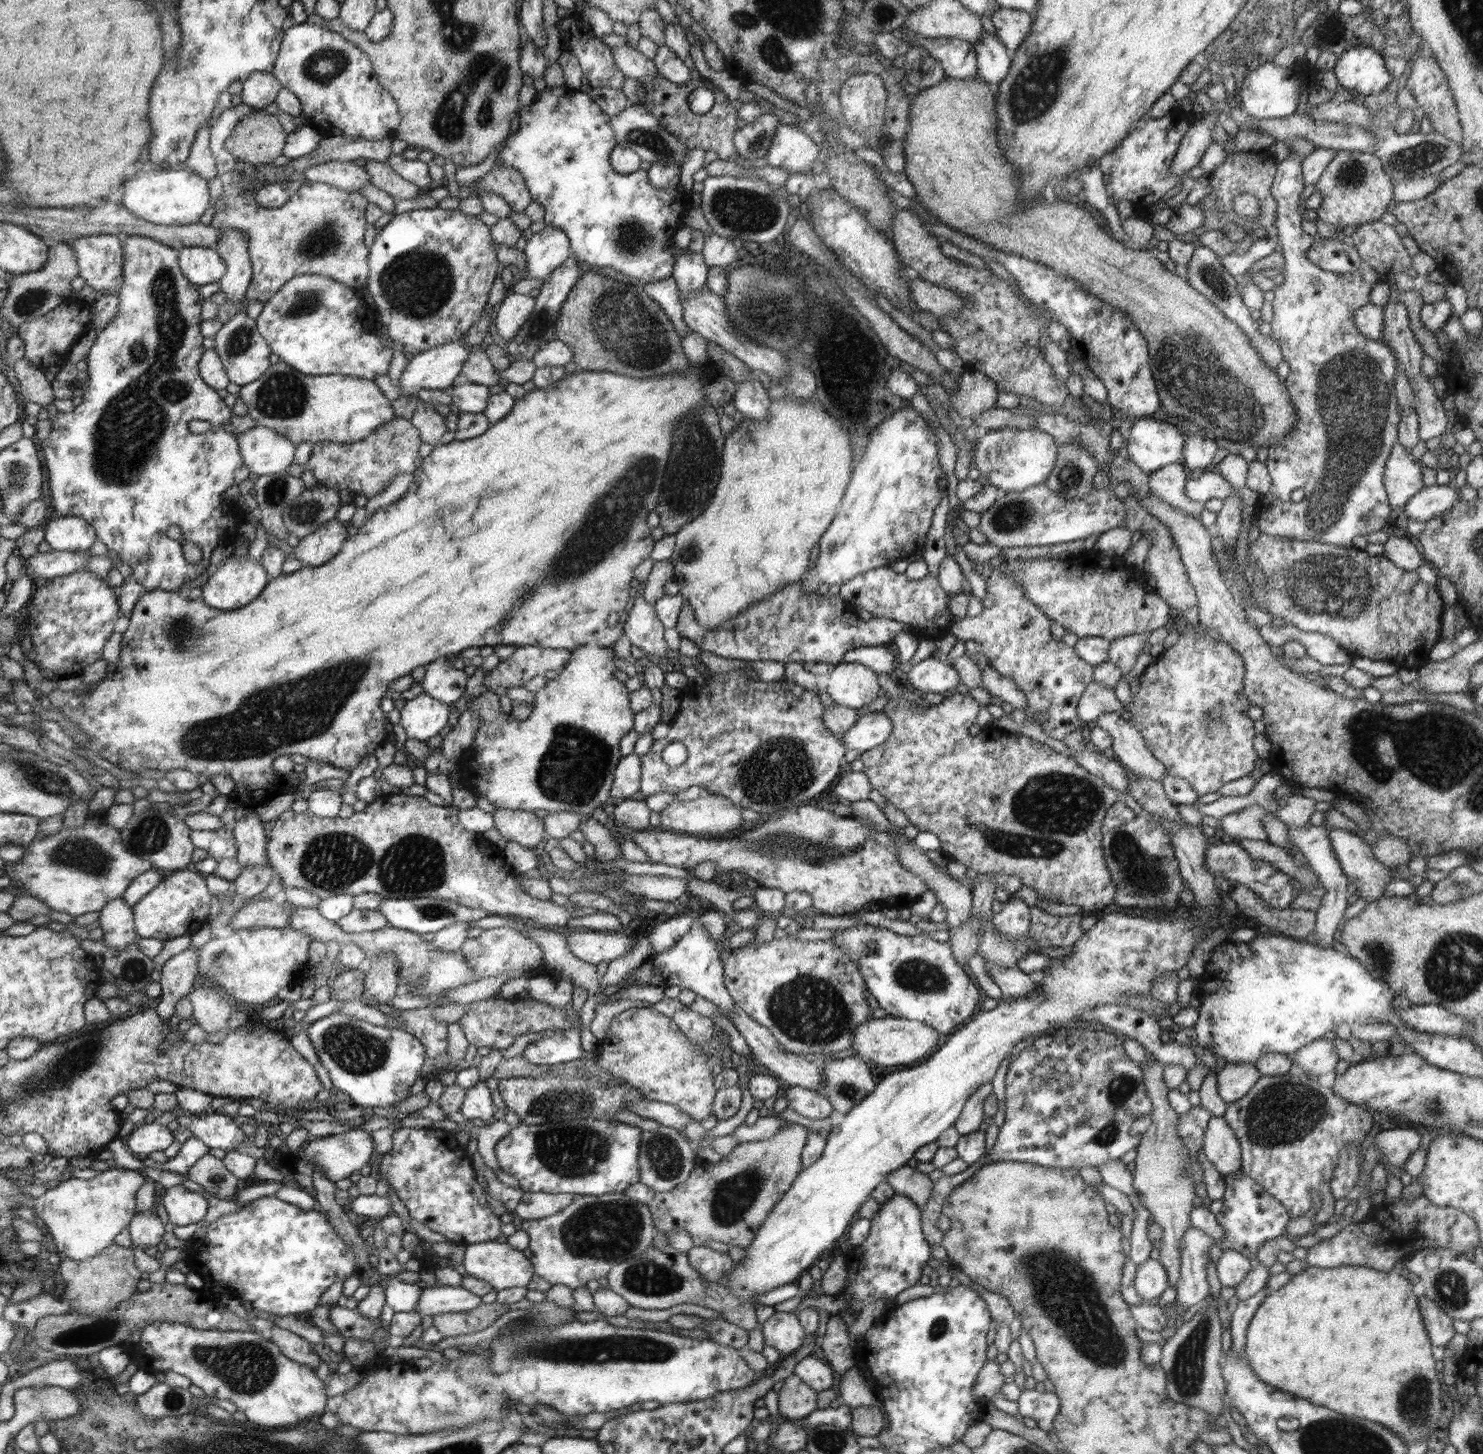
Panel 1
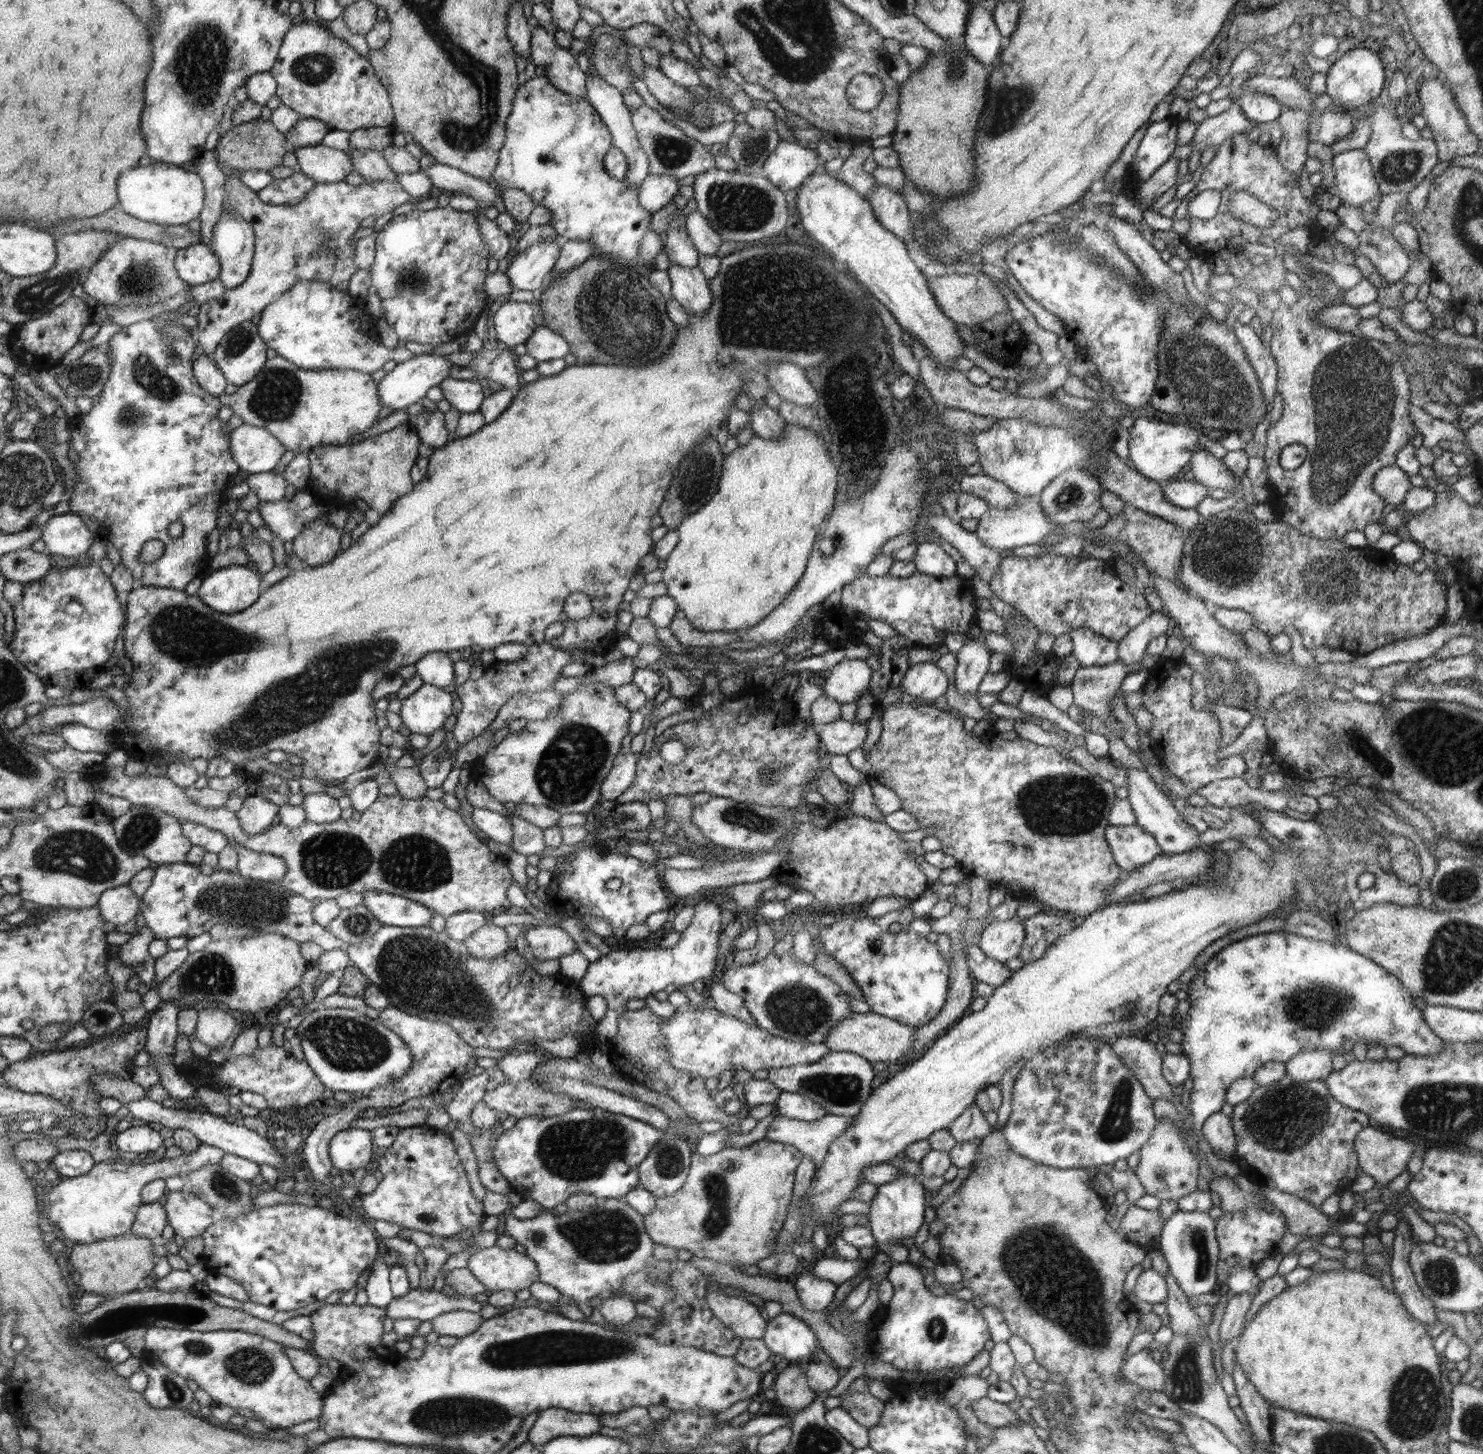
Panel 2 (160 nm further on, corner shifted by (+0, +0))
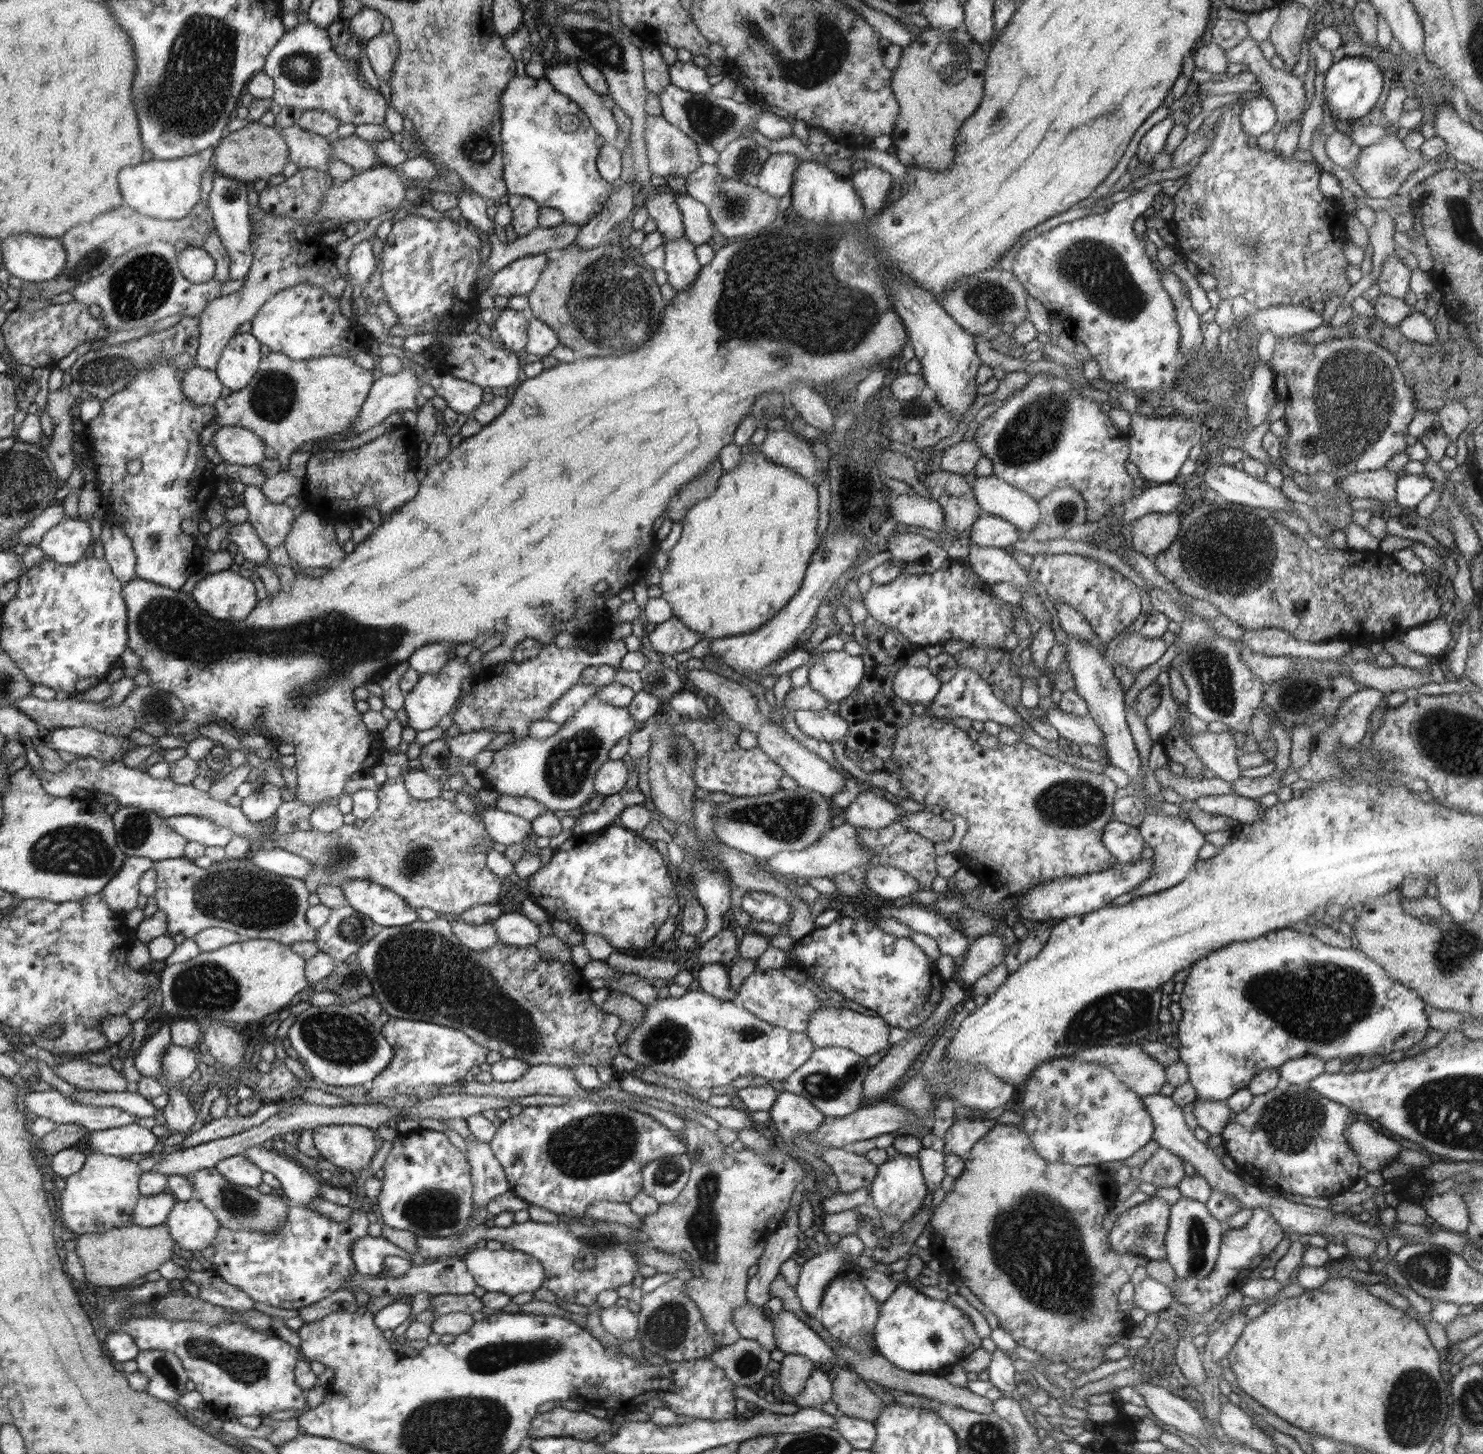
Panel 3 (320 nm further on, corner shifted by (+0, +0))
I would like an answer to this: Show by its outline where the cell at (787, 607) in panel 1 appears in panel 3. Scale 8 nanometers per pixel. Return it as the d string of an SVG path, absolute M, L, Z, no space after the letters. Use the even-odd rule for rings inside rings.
M670 617L666 622L656 625L651 633L646 633L646 646L673 659L678 654L688 651L702 639L702 634L688 627L679 618Z

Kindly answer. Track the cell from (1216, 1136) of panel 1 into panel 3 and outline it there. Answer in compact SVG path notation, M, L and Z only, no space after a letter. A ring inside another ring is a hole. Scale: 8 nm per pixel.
M1197 1098L1193 1105L1198 1126L1220 1138L1224 1127L1231 1121L1231 1110L1225 1101L1203 1101Z

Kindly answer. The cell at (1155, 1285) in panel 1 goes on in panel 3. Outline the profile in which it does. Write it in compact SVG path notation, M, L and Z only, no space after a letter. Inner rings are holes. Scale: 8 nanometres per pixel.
M1146 1277L1135 1286L1135 1307L1142 1308L1147 1314L1167 1310L1167 1307L1173 1304L1174 1300L1170 1286L1161 1284L1151 1277Z

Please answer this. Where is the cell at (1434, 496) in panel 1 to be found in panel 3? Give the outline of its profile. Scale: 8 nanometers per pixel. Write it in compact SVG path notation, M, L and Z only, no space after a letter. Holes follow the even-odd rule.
M1406 474L1400 476L1396 482L1396 498L1394 507L1412 508L1422 502L1434 488L1434 482L1427 475L1422 474Z

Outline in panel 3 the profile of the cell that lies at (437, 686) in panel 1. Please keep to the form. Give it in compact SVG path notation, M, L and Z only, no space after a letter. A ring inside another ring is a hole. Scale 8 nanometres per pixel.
M446 641L426 644L412 654L410 660L408 660L408 665L413 670L418 671L421 676L438 674L446 666L448 659L453 658L452 651L454 648L455 644Z

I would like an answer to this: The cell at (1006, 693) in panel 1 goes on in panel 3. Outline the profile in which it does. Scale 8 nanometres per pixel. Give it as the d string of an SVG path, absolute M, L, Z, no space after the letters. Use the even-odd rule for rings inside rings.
M1059 706L1047 710L1048 723L1052 724L1060 737L1078 750L1085 745L1105 747L1104 734L1098 723L1089 716L1077 716L1060 710Z

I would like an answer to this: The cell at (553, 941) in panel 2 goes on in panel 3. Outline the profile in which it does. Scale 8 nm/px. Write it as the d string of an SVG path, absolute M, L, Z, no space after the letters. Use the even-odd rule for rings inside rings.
M516 912L502 913L492 925L498 931L499 941L508 945L527 947L542 936L539 925Z

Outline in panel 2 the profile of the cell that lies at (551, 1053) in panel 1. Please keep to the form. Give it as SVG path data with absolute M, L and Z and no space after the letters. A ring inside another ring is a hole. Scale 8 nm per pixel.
M520 1051L508 1053L502 1059L498 1059L495 1068L506 1076L508 1083L516 1083L528 1080L541 1063L539 1055L533 1052Z

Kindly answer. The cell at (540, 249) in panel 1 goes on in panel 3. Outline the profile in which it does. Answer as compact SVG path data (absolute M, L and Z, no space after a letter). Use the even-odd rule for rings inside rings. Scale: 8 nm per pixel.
M546 254L531 255L514 260L506 268L492 275L487 290L491 295L524 296L527 295L538 282L542 270L548 262Z

